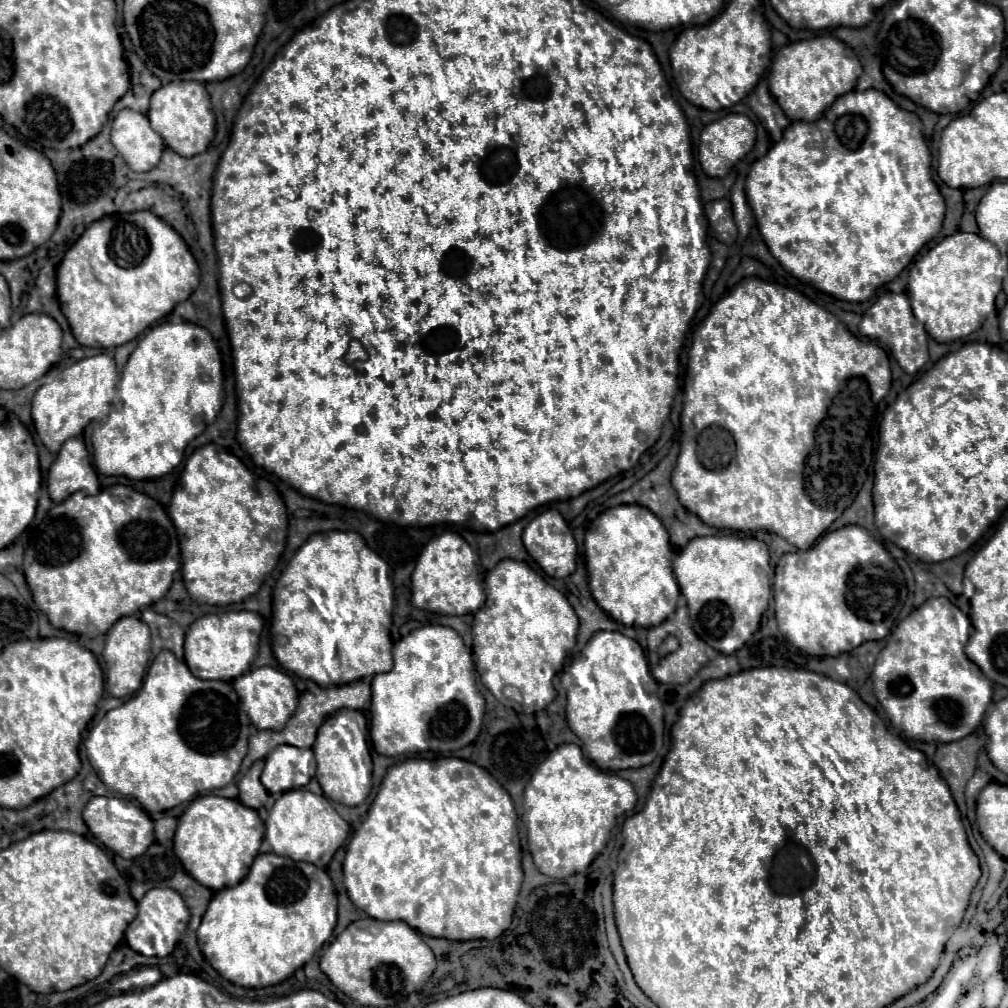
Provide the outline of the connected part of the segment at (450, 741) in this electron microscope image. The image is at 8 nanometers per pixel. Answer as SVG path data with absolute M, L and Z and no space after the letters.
M422 626L394 644L394 668L388 674L376 674L372 680L370 738L382 756L400 756L408 752L452 752L468 746L480 734L484 718L484 698L476 686L474 660L462 636L448 626Z

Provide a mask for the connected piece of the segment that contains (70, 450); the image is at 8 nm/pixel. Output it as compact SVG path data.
M82 438L66 440L60 448L48 476L48 492L54 502L62 502L70 494L84 490L88 494L98 494L98 476L90 464L88 450Z

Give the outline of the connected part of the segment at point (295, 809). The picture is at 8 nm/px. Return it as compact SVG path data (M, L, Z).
M302 788L288 790L276 800L265 826L265 840L272 846L272 852L278 856L288 856L296 862L310 862L320 868L328 866L334 852L344 844L350 832L350 826L338 816L328 798L316 796Z

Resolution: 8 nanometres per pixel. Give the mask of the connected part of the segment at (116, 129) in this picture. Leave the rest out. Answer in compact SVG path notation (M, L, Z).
M120 110L112 122L112 144L134 172L152 170L162 156L164 140L150 128L144 114Z

